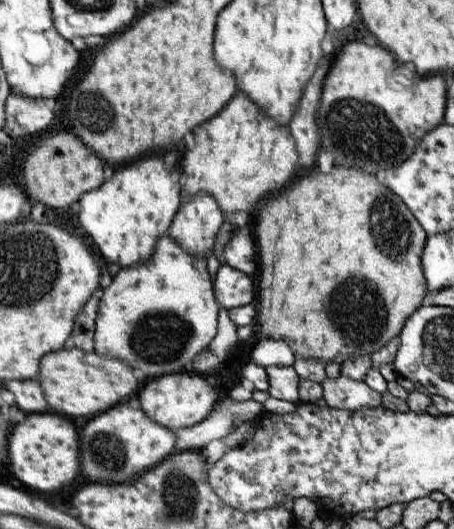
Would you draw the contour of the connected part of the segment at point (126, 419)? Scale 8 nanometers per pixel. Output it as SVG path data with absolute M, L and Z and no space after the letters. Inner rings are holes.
M119 404L97 413L89 420L79 438L81 472L91 482L127 482L131 474L153 468L157 462L175 452L175 432L153 422L136 404Z

